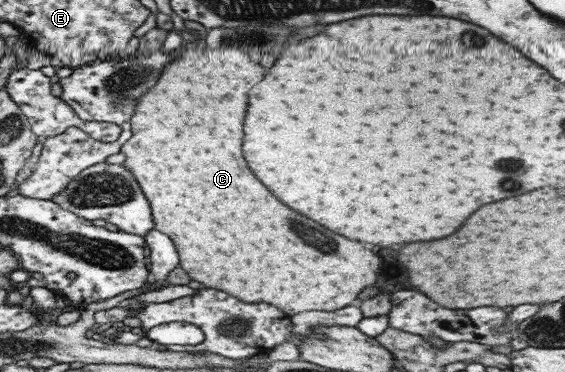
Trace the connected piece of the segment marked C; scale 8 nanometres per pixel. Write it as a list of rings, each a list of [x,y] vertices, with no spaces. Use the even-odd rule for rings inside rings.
[[[179,48],[174,55],[173,60],[169,64],[165,64],[161,74],[157,76],[157,82],[145,90],[145,94],[137,100],[131,120],[129,120],[131,136],[121,145],[119,152],[125,155],[122,165],[131,173],[131,176],[135,177],[135,181],[141,187],[141,192],[149,203],[153,227],[159,232],[165,233],[174,244],[178,254],[178,265],[191,280],[196,280],[207,288],[227,293],[248,304],[264,303],[273,306],[289,317],[311,310],[331,312],[355,304],[357,294],[365,286],[371,286],[375,282],[375,278],[377,278],[375,272],[381,266],[381,260],[371,250],[363,248],[359,242],[341,238],[341,236],[321,228],[319,224],[307,220],[305,216],[291,212],[281,202],[277,202],[271,196],[271,192],[249,172],[249,168],[245,166],[245,160],[241,158],[241,126],[243,126],[243,118],[245,118],[245,108],[247,108],[247,92],[263,78],[265,70],[261,66],[257,66],[253,62],[253,58],[249,58],[249,54],[245,54],[245,50],[207,50],[204,48],[199,52],[193,50],[193,54],[191,54],[189,50]]]

